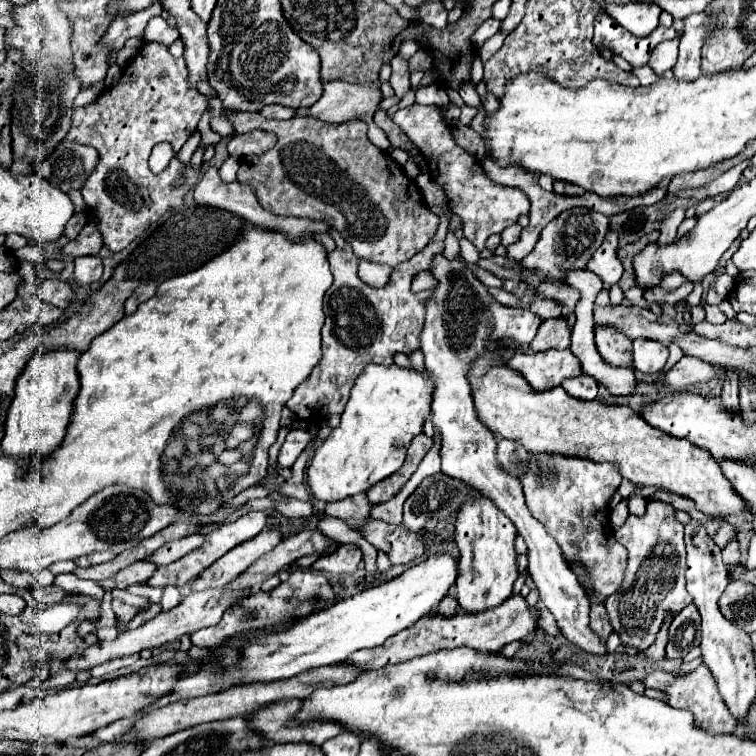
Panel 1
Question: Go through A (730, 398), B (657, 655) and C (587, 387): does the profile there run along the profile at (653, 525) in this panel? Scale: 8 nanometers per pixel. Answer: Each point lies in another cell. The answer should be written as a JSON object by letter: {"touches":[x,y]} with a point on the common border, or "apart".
{"A":"apart","B":{"touches":[657,633]},"C":"apart"}

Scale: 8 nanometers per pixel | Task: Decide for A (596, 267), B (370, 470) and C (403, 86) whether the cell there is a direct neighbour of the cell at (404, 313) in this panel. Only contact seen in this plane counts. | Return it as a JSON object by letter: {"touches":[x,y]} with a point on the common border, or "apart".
{"A":"apart","B":{"touches":[358,377]},"C":"apart"}

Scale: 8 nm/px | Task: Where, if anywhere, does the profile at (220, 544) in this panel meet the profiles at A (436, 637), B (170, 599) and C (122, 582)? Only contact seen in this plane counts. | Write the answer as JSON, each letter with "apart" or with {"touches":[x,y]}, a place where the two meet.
{"A":"apart","B":{"touches":[173,586]},"C":{"touches":[151,575]}}

